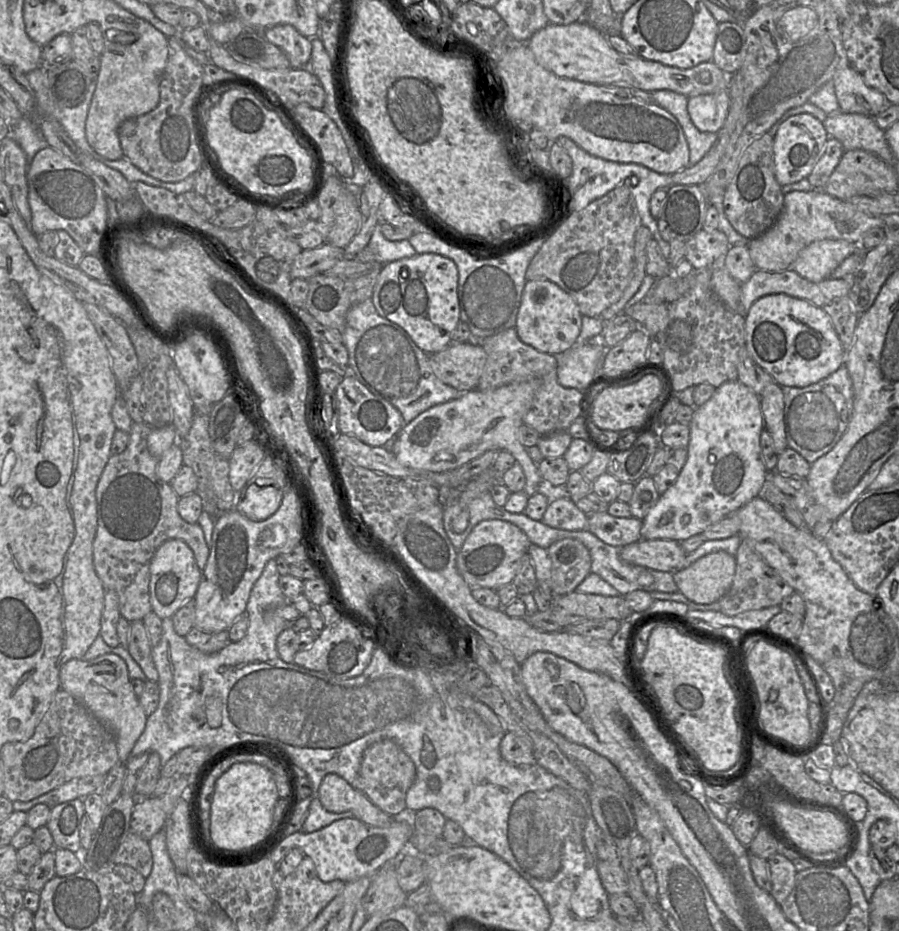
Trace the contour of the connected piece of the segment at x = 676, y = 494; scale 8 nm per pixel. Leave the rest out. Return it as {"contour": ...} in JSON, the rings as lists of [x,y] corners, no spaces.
{"contour":[[[738,380],[716,388],[712,397],[696,407],[689,423],[690,438],[687,461],[675,483],[660,495],[657,503],[642,519],[641,537],[646,540],[666,539],[681,542],[703,533],[709,526],[729,514],[735,513],[748,501],[757,497],[768,471],[761,459],[760,435],[764,429],[760,396]]]}

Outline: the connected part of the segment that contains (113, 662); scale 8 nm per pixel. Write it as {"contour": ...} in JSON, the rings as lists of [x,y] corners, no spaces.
{"contour":[[[105,654],[87,661],[72,659],[62,665],[59,678],[60,689],[73,696],[113,732],[119,760],[126,763],[147,722],[147,715],[133,691],[126,662],[116,654]]]}

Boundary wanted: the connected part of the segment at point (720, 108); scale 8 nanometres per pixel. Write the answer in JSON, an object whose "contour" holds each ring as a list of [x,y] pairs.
{"contour":[[[728,90],[688,98],[691,121],[701,132],[717,133],[723,126],[730,107]]]}

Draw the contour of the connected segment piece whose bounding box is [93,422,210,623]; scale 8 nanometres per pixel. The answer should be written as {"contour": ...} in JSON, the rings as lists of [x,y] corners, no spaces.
{"contour":[[[133,422],[127,448],[121,454],[109,457],[96,487],[97,528],[93,541],[94,568],[105,589],[117,594],[121,617],[131,623],[143,620],[152,610],[149,591],[150,562],[164,542],[170,539],[183,540],[193,551],[200,570],[204,569],[210,552],[202,528],[197,523],[190,524],[182,519],[177,510],[180,497],[170,483],[162,481],[156,473],[158,459],[149,453],[147,447],[147,437],[152,429],[144,422]]]}

